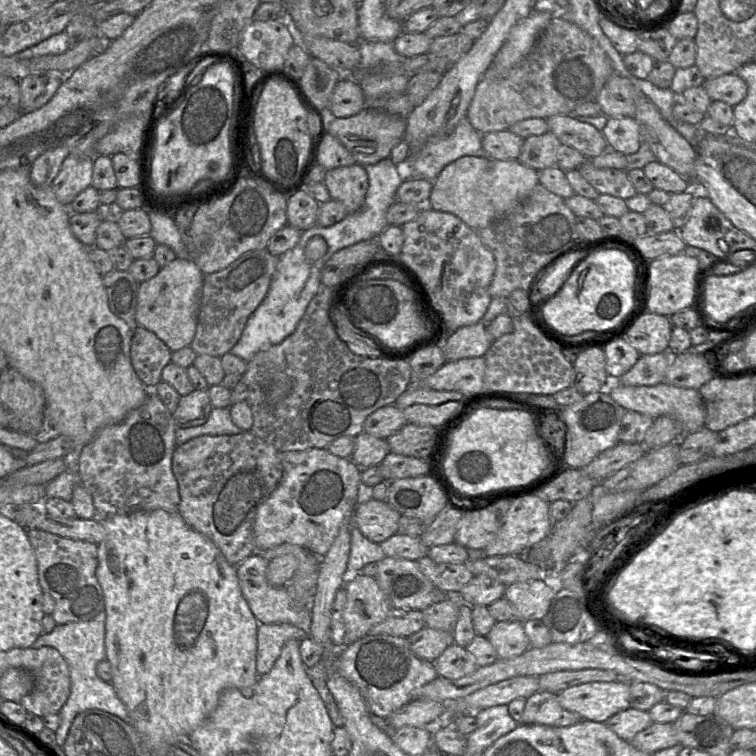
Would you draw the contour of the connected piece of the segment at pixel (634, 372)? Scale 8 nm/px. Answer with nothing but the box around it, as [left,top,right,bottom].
[619,351,671,386]

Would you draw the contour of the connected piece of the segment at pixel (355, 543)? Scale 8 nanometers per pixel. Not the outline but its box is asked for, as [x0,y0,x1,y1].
[346,527,385,578]

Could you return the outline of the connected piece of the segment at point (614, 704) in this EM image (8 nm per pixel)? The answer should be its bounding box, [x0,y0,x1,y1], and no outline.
[558,681,630,723]

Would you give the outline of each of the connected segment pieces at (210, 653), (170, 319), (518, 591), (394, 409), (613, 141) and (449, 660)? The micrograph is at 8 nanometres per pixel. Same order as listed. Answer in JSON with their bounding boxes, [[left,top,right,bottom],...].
[[96,509,258,754],[135,258,204,352],[504,579,554,621],[363,404,407,439],[602,117,641,156],[431,643,478,680]]

